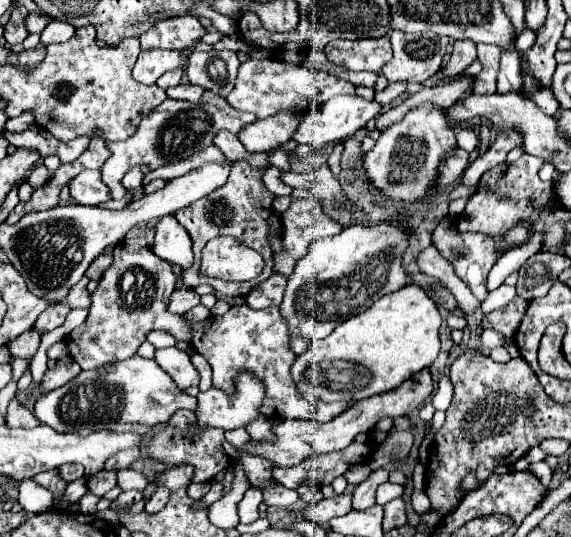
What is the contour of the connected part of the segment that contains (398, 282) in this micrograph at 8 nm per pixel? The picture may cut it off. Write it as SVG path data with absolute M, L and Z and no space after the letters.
M389 222L371 228L349 226L337 236L315 240L287 280L279 306L289 334L305 340L321 340L343 320L365 312L375 300L405 286L407 274L401 256L407 246L409 232Z

